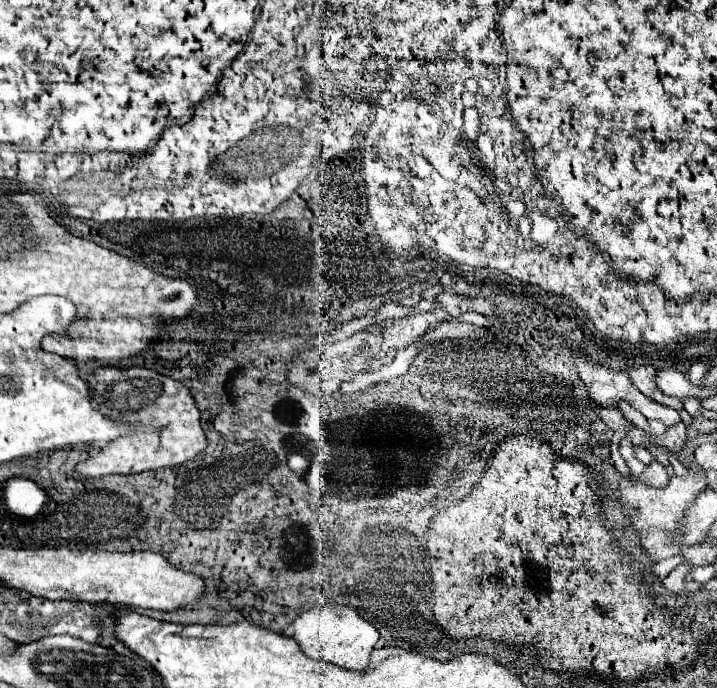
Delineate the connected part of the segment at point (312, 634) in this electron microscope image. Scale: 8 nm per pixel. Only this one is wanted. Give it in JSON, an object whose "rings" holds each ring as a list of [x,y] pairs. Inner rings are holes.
{"rings":[[[325,603],[325,607],[301,613],[291,623],[291,627],[293,627],[293,639],[299,643],[303,653],[349,671],[363,671],[365,667],[369,667],[371,651],[381,639],[379,631],[369,621],[361,619],[361,615],[357,615],[353,607],[337,603]]]}

